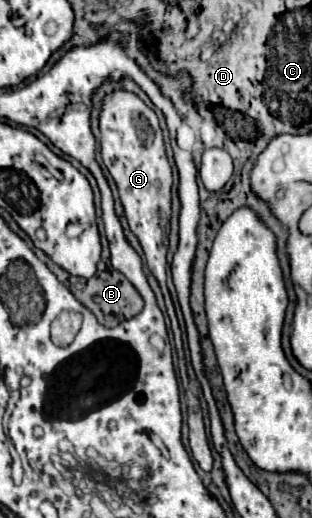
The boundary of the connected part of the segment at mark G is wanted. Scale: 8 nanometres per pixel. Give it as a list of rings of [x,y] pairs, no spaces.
[[[116,91],[104,99],[102,115],[100,115],[100,133],[102,133],[102,139],[100,139],[102,161],[118,185],[118,195],[124,205],[124,213],[126,213],[130,231],[138,237],[138,241],[144,249],[144,255],[146,255],[146,265],[152,271],[152,275],[158,279],[164,297],[170,329],[173,332],[174,347],[178,356],[178,371],[182,386],[183,382],[189,382],[189,377],[182,331],[167,287],[168,241],[166,241],[166,233],[170,229],[172,183],[174,181],[172,181],[172,167],[170,167],[166,151],[164,151],[162,129],[158,125],[156,113],[150,107],[146,107],[142,99],[138,99],[132,93],[126,93],[126,91]]]

